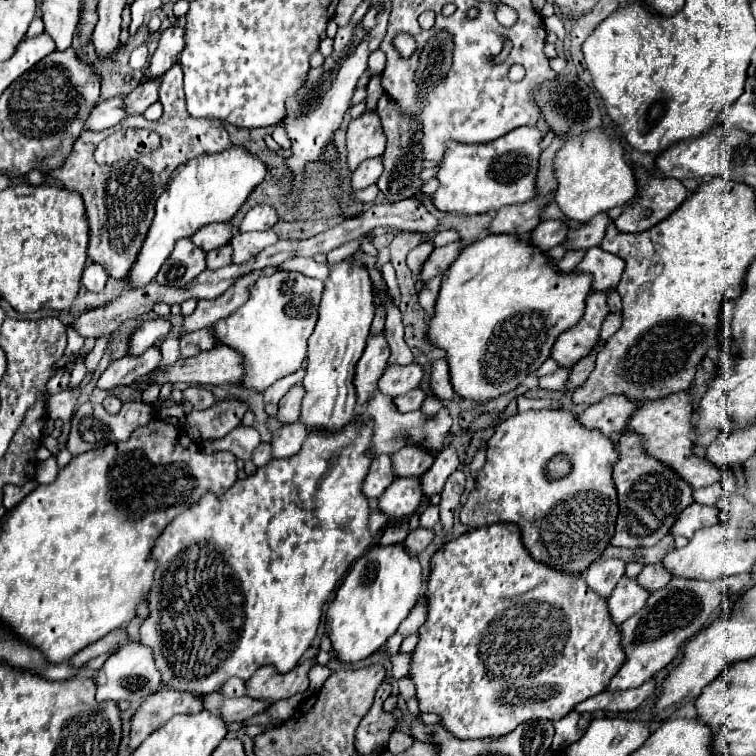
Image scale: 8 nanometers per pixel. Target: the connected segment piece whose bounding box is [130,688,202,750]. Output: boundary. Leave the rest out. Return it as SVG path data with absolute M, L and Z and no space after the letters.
M162 688L158 694L146 698L132 716L130 748L138 748L140 742L154 730L164 726L176 714L198 714L202 710L202 698L190 692L178 692Z

